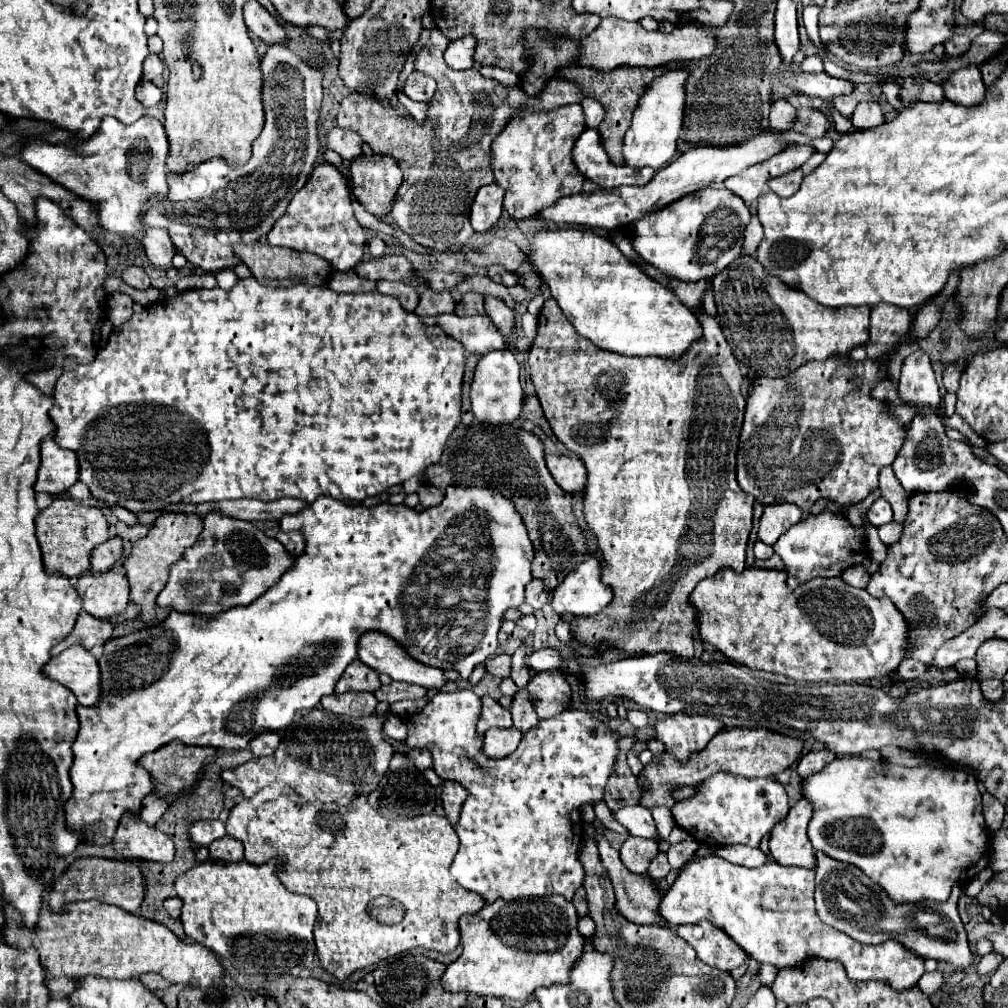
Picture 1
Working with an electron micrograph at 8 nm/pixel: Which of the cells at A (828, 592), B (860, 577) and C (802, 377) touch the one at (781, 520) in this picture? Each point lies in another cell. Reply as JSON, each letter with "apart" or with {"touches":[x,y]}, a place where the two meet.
{"A":"apart","B":"apart","C":{"touches":[788,502]}}

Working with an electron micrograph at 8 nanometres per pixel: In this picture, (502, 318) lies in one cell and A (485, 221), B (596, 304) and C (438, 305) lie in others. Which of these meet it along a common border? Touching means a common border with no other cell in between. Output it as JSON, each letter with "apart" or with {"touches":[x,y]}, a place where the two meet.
{"A":"apart","B":"apart","C":"apart"}

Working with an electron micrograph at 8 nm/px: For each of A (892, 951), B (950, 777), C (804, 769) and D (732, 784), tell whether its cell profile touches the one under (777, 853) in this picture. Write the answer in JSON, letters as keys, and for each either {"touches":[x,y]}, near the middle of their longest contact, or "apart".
{"A":{"touches":[791,865]},"B":{"touches":[809,822]},"C":"apart","D":{"touches":[780,821]}}

